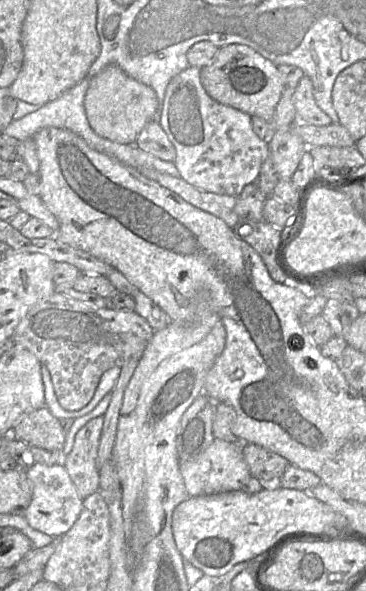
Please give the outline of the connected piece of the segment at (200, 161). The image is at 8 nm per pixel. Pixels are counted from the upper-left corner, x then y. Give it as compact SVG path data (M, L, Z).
M194 66L187 67L170 80L165 90L161 109L158 103L153 120L158 121L175 148L176 156L173 163L180 177L205 192L240 196L246 185L256 182L261 164L268 156L269 143L254 133L251 116L212 99L200 81L200 68Z

